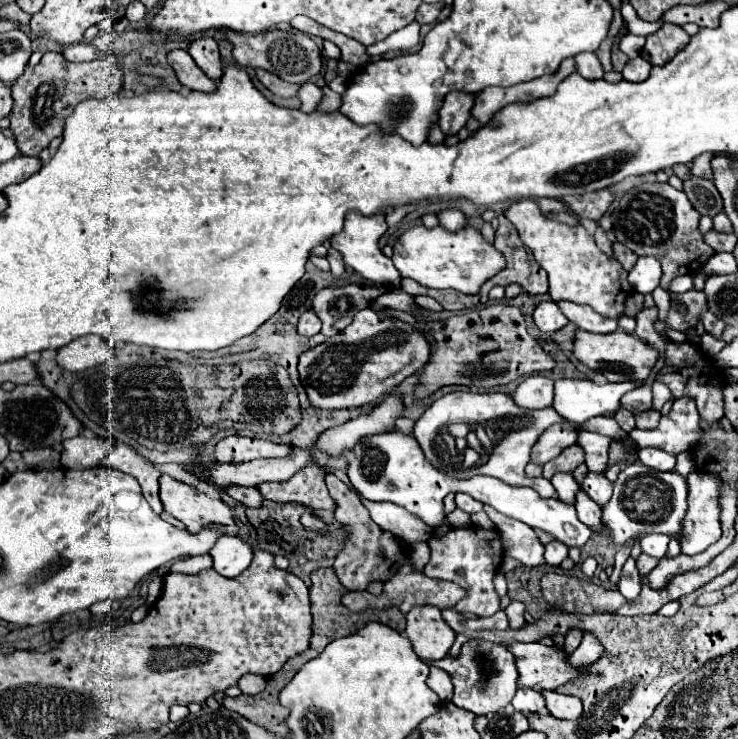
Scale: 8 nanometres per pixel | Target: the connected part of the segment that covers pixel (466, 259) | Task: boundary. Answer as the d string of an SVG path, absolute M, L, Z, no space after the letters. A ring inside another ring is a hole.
M424 225L410 227L398 237L392 261L400 277L410 277L424 287L454 289L464 295L478 295L480 287L506 267L504 255L470 225L464 225L458 231L448 231L442 225L432 229L426 229Z

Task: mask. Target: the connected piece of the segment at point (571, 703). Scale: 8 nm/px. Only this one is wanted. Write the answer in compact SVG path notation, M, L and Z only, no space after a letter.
M542 691L546 707L556 719L578 719L582 715L582 701L574 695L562 695L556 691Z

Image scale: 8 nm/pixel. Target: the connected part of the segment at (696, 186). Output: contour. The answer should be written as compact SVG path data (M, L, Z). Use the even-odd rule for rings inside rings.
M690 177L688 181L684 181L684 193L700 215L716 217L718 213L722 213L722 197L712 181Z

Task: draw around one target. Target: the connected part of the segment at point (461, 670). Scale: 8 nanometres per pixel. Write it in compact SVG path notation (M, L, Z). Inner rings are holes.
M470 639L462 645L456 657L446 655L444 659L434 663L444 669L454 681L454 697L452 703L460 709L466 709L474 715L490 715L502 711L514 697L518 689L518 677L514 669L514 657L506 651L504 645L486 641L486 639Z

